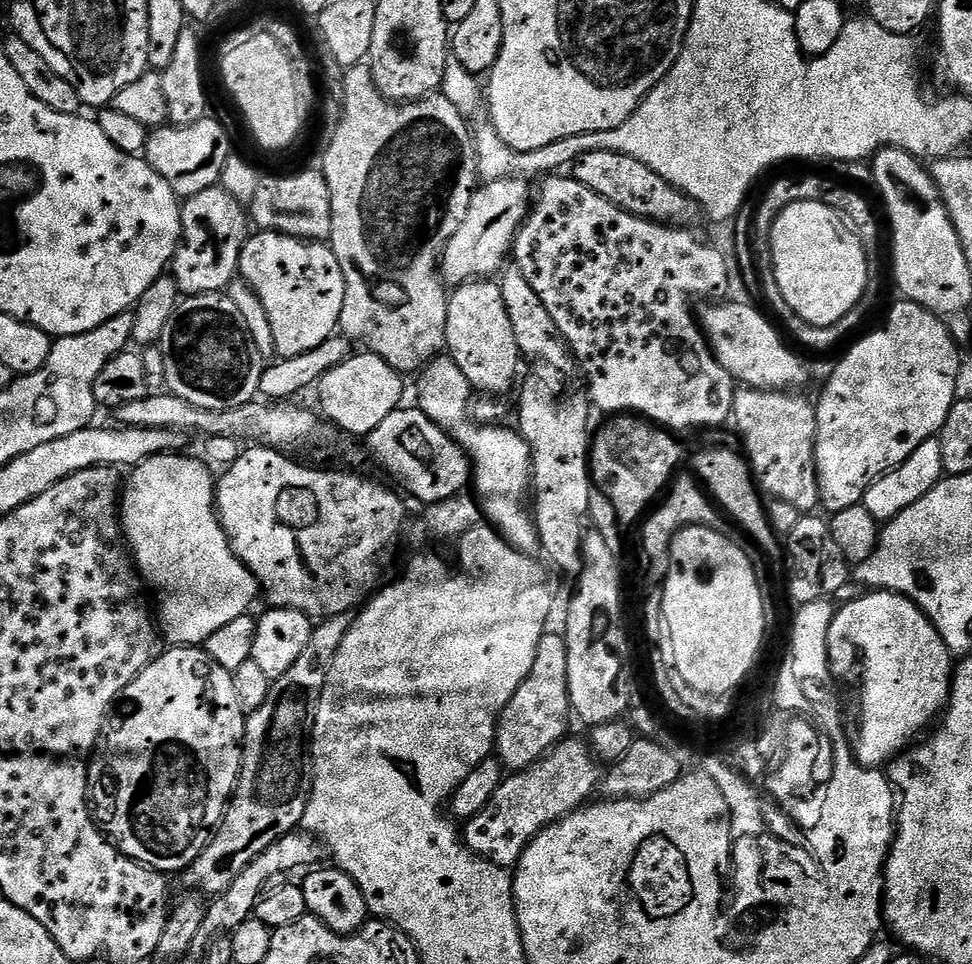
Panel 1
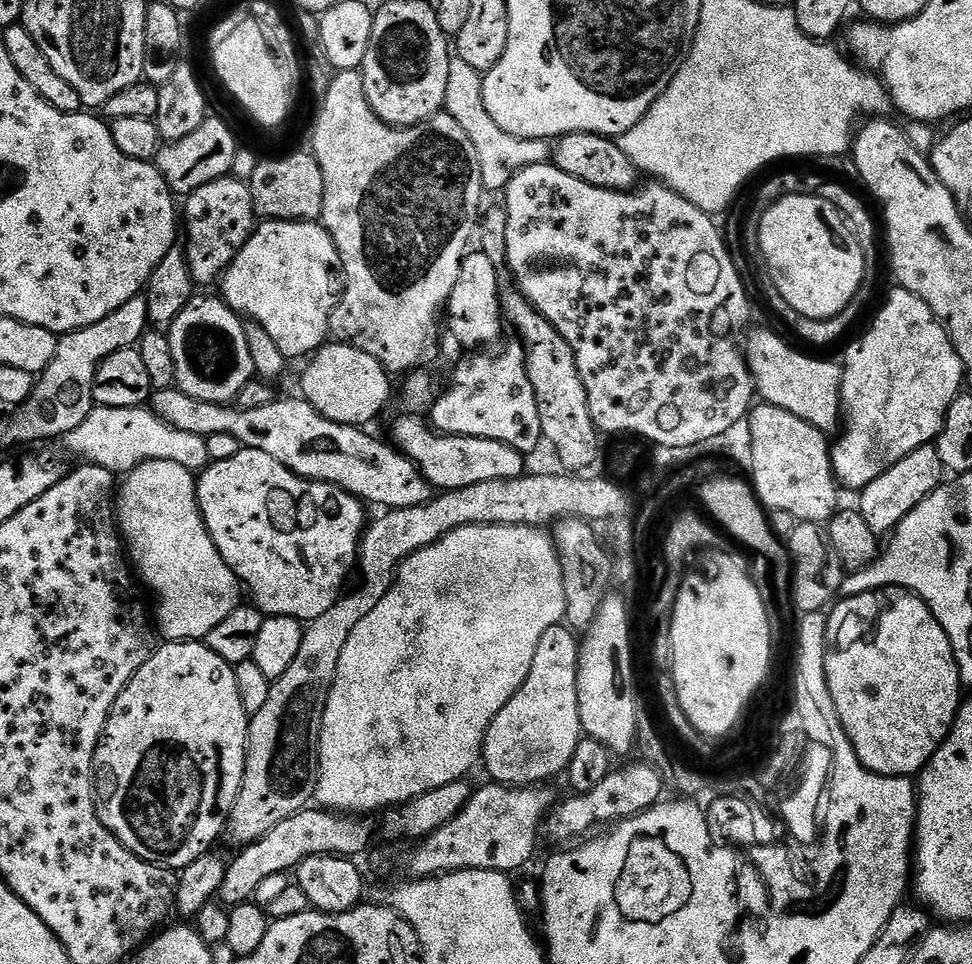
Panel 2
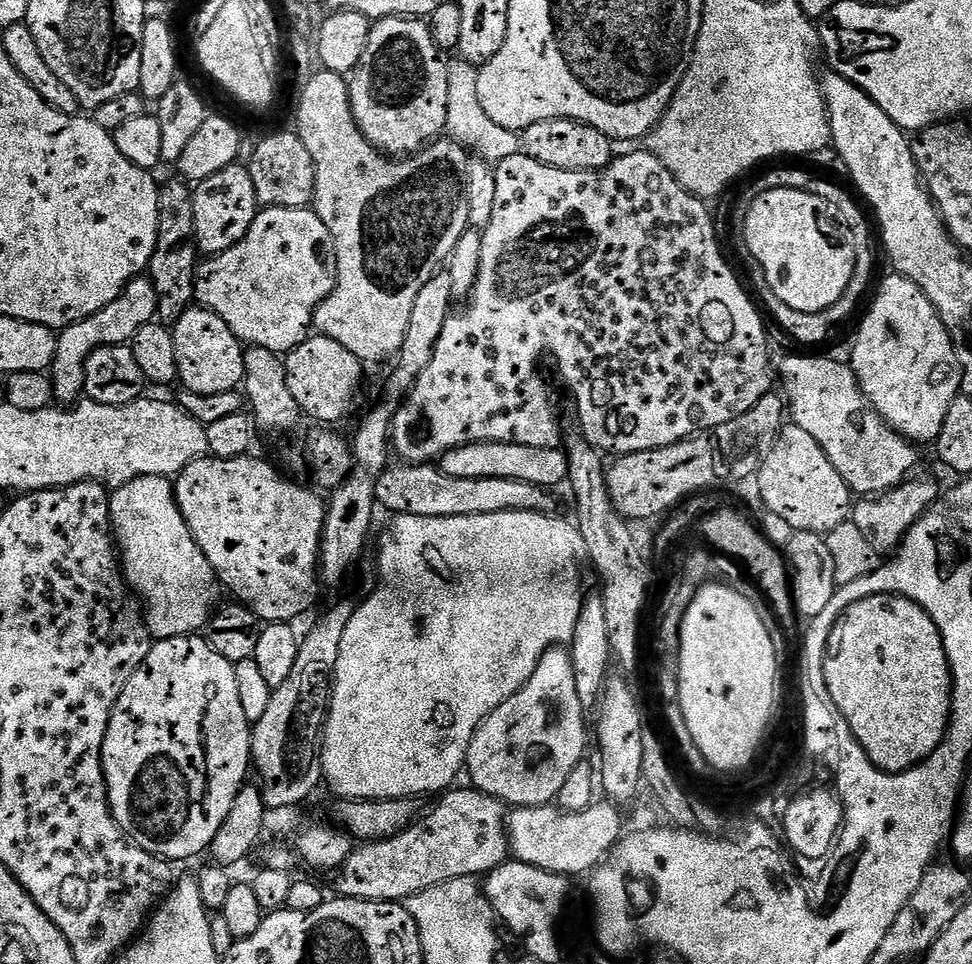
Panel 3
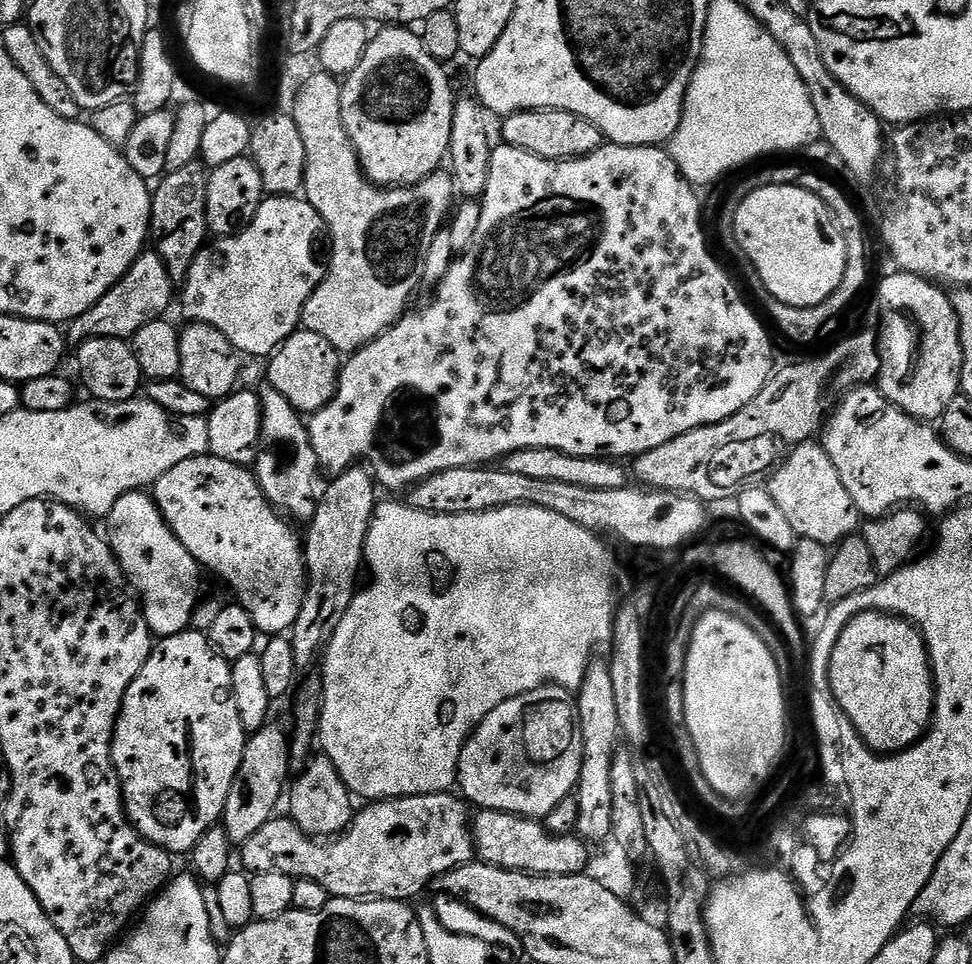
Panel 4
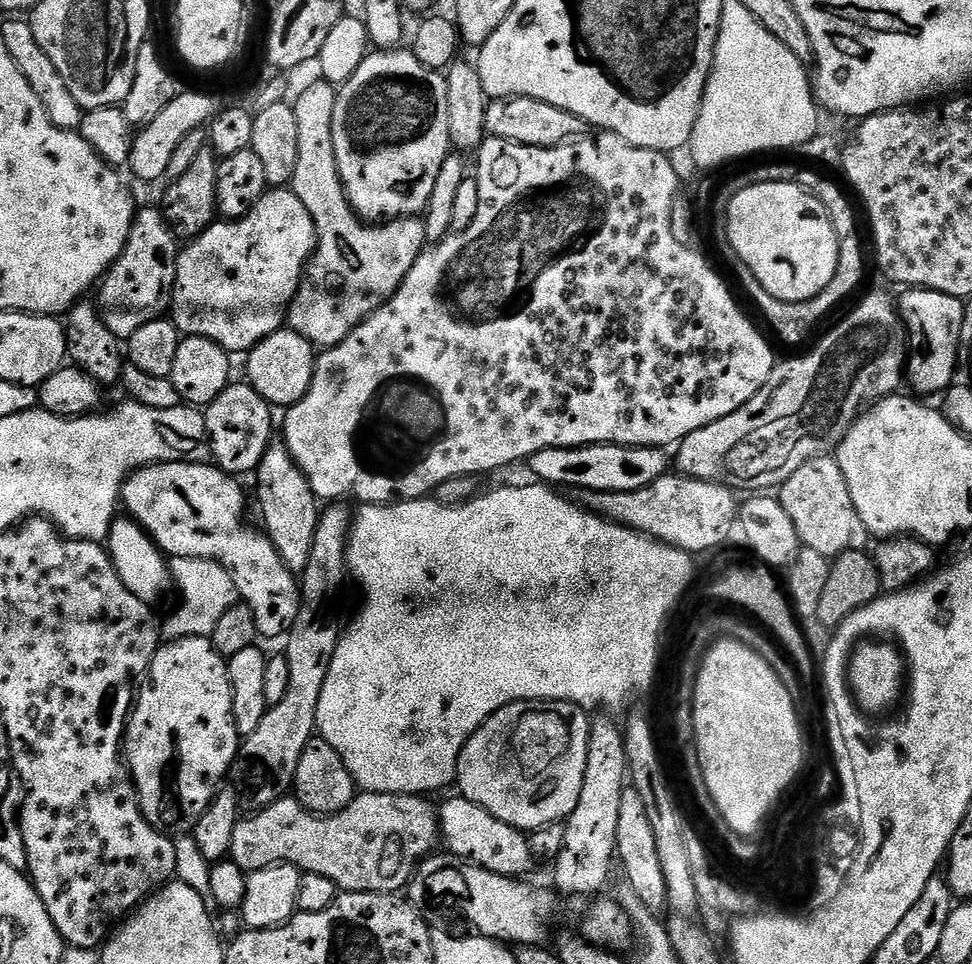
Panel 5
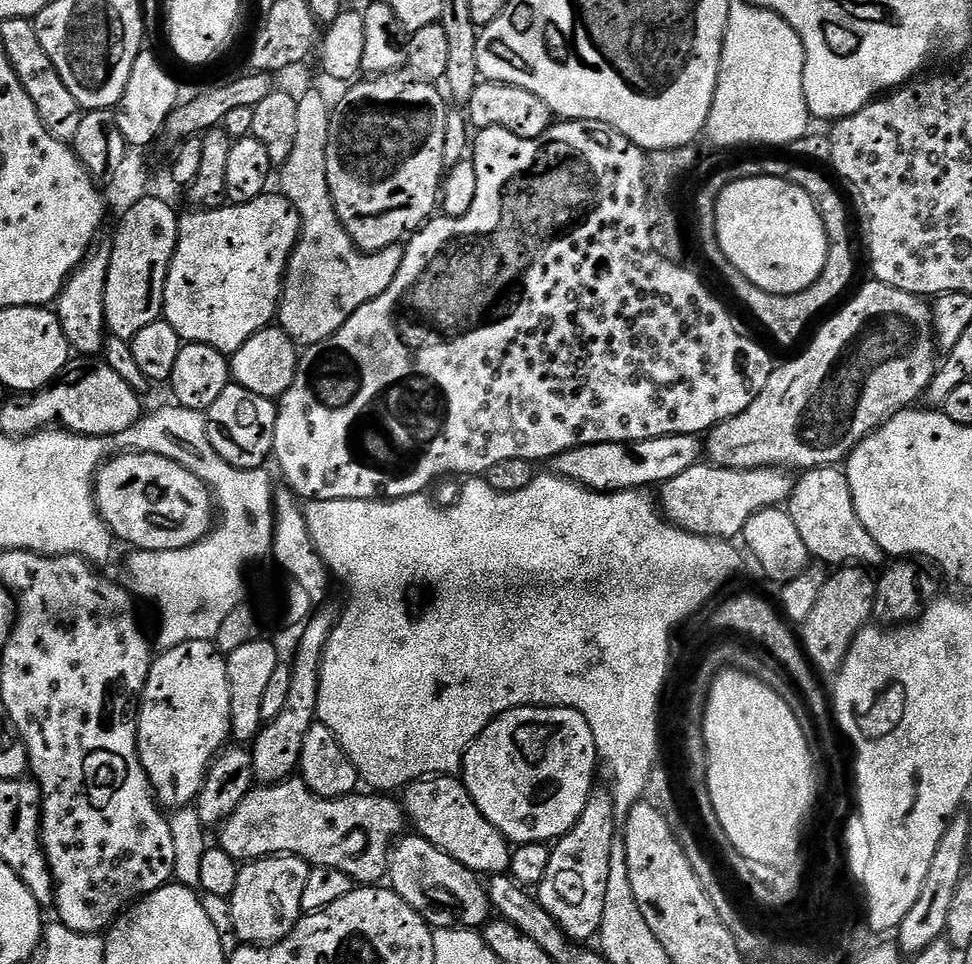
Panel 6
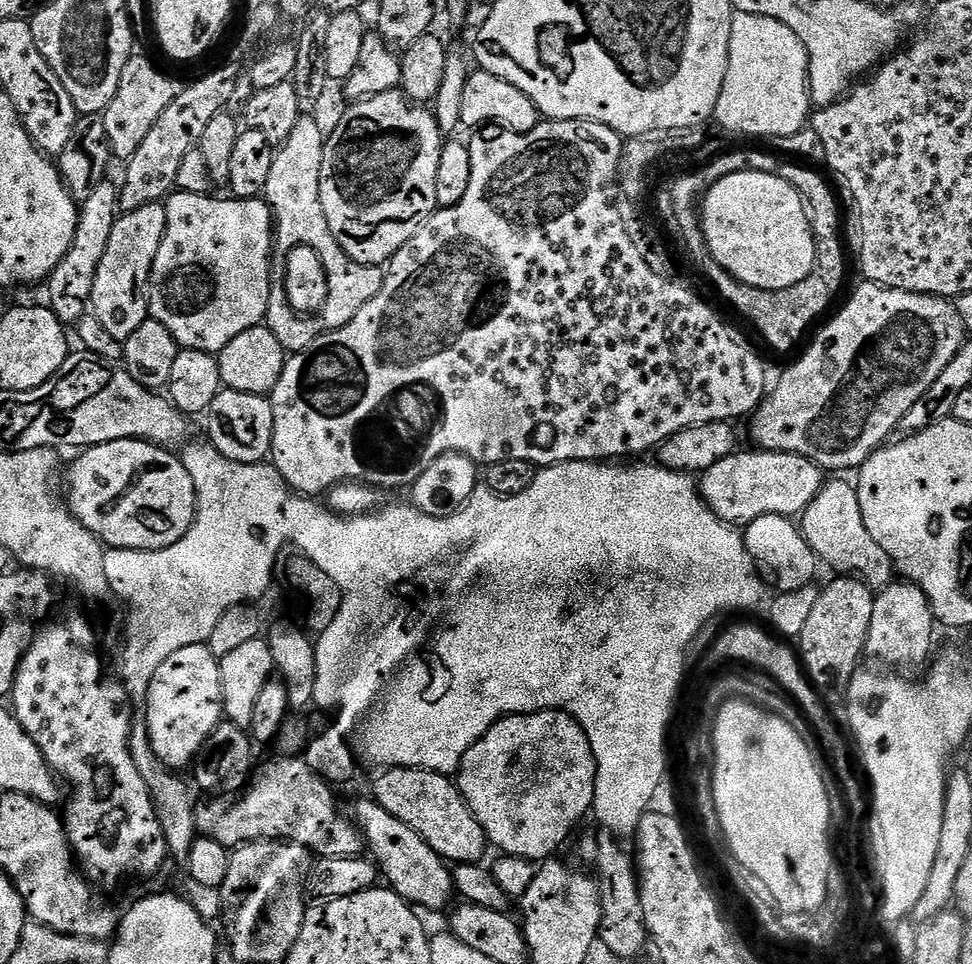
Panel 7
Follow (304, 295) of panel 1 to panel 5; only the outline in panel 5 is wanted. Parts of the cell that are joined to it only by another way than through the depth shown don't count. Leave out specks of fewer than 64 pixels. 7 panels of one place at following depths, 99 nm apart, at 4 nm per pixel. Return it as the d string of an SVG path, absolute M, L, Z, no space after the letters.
M291 187L273 188L265 191L264 197L253 206L240 220L229 220L227 222L213 222L201 236L187 245L188 248L179 253L176 257L176 281L172 291L172 302L170 305L170 319L175 324L176 329L184 336L204 336L208 340L213 340L222 346L230 354L241 352L241 354L251 351L251 348L258 342L265 340L270 334L278 332L287 321L287 312L292 300L300 288L300 282L308 267L309 260L316 250L316 227L310 218L310 210L302 206L302 198L298 198L292 193Z

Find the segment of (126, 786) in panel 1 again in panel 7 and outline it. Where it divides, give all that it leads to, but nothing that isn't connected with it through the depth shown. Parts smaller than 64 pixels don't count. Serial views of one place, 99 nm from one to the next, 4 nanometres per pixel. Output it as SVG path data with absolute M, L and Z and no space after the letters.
M207 644L182 646L182 650L170 654L170 658L166 658L162 666L158 666L158 674L154 674L148 687L146 707L148 709L145 710L143 719L148 726L148 737L154 754L169 770L187 769L202 750L206 738L210 738L213 730L225 719L220 662L218 657L208 649Z

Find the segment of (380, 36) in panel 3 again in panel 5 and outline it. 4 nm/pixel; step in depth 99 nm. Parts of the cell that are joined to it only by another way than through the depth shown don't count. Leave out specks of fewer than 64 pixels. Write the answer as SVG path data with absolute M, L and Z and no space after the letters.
M372 50L368 57L354 70L354 74L345 84L339 85L334 102L334 118L332 119L334 134L334 158L338 162L338 174L342 178L342 186L346 198L356 215L365 222L383 222L386 220L403 220L406 216L419 217L430 202L430 194L434 191L434 181L438 178L438 170L442 170L442 162L450 154L452 139L450 138L450 118L446 115L446 82L439 71L422 66L416 55L410 50Z

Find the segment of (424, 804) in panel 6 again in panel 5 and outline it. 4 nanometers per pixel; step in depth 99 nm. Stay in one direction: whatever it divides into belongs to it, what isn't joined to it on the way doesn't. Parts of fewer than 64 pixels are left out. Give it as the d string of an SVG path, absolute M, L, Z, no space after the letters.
M453 794L444 805L439 805L438 811L443 843L448 843L447 851L457 860L482 870L490 870L499 876L513 878L527 877L527 872L534 867L528 836L519 828L512 828L506 822L496 820L494 814L482 810L466 797Z

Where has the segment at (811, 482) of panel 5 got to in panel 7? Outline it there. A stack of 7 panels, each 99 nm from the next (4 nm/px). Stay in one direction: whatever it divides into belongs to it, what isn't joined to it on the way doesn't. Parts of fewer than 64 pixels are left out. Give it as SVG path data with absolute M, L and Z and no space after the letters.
M844 478L829 479L818 490L814 502L806 506L798 520L800 533L814 550L821 565L829 564L833 573L863 580L869 588L879 590L893 583L894 565L890 554L874 542L866 522L862 522L862 506L858 506L858 494L851 483Z

